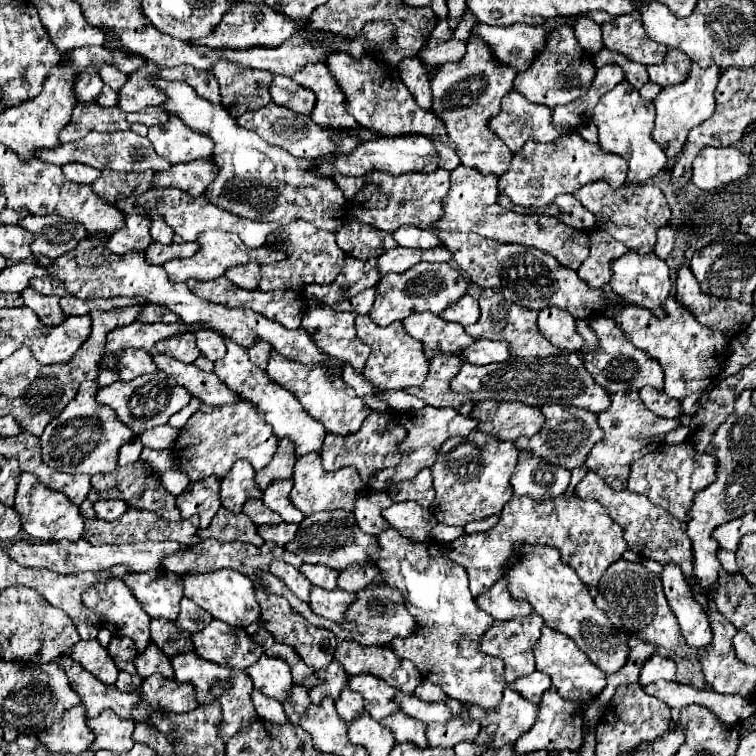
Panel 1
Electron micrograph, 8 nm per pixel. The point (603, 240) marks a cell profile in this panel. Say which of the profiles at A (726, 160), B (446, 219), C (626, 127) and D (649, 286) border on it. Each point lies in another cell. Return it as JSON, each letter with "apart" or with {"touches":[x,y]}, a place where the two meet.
{"A":"apart","B":{"touches":[588,253]},"C":"apart","D":{"touches":[610,267]}}

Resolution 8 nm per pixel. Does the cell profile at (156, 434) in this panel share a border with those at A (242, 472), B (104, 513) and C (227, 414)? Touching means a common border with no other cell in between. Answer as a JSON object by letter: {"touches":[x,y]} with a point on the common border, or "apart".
{"A":"apart","B":"apart","C":{"touches":[175,439]}}

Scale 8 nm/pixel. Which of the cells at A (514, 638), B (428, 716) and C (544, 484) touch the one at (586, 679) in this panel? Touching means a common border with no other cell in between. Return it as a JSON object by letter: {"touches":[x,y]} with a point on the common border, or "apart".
{"A":{"touches":[533,647]},"B":"apart","C":"apart"}

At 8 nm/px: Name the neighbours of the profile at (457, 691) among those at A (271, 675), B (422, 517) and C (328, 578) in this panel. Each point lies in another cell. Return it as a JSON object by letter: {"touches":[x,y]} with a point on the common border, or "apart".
{"A":"apart","B":{"touches":[408,537]},"C":"apart"}

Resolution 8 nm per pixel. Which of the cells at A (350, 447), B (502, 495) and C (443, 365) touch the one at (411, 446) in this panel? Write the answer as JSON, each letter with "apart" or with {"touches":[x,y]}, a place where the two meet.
{"A":{"touches":[397,449]},"B":{"touches":[447,439]},"C":{"touches":[449,406]}}

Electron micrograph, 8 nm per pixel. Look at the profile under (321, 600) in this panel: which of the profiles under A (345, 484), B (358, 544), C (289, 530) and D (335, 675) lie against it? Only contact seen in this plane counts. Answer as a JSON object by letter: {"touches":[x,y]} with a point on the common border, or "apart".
{"A":"apart","B":"apart","C":"apart","D":"apart"}

